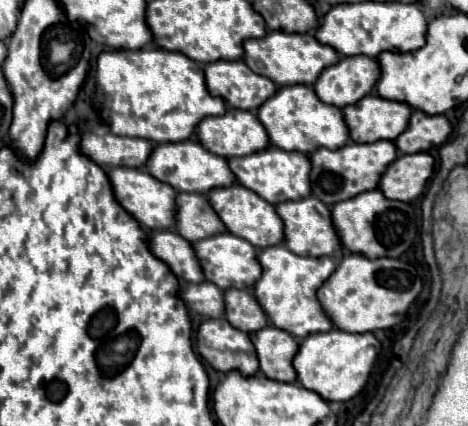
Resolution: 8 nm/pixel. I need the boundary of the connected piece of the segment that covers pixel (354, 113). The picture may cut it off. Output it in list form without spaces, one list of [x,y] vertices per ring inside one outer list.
[[[367,95],[361,101],[343,107],[343,117],[349,127],[349,137],[355,143],[397,139],[397,135],[405,131],[409,115],[411,115],[409,105],[387,101],[381,99],[379,95]]]

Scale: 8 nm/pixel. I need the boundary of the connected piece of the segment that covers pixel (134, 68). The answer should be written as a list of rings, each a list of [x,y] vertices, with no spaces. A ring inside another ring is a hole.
[[[117,49],[103,51],[97,59],[96,91],[107,97],[107,111],[101,113],[115,135],[141,137],[155,143],[185,141],[195,133],[197,123],[209,115],[223,115],[225,101],[211,97],[205,87],[203,67],[165,49]]]

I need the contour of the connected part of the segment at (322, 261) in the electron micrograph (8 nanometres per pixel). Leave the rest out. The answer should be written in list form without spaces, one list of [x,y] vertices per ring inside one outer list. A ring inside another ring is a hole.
[[[285,245],[265,247],[257,253],[257,261],[263,267],[263,275],[253,287],[253,295],[269,317],[271,325],[287,331],[289,335],[303,339],[309,333],[329,331],[333,327],[331,319],[323,313],[317,301],[319,285],[335,271],[335,263],[329,257],[299,257],[291,253]]]

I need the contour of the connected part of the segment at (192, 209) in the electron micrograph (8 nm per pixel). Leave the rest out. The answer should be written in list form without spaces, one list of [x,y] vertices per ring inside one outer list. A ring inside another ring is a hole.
[[[177,193],[175,197],[175,229],[177,233],[187,239],[187,241],[197,241],[197,239],[205,239],[209,235],[217,235],[223,233],[225,227],[219,221],[217,213],[209,207],[209,215],[207,215],[207,199],[205,195],[199,193]]]

